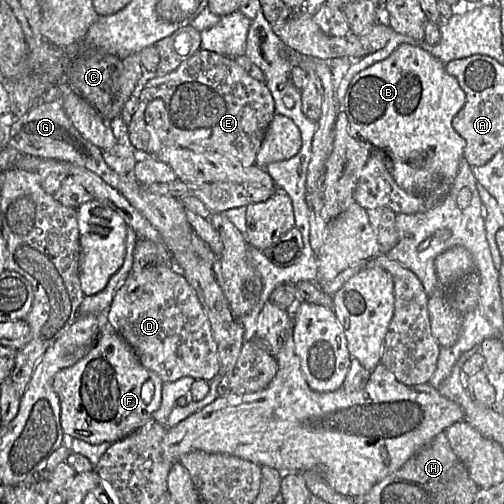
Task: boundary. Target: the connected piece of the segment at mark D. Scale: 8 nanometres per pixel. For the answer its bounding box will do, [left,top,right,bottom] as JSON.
[107,266,219,382]

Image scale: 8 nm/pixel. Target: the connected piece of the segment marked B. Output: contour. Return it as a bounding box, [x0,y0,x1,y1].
[338,43,466,198]

